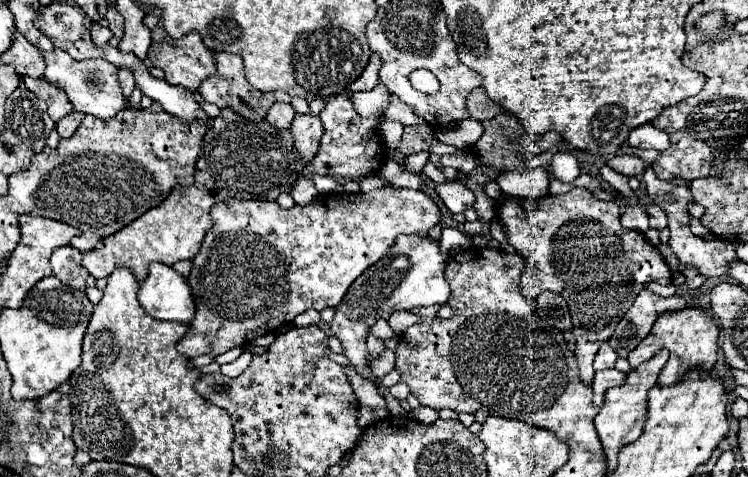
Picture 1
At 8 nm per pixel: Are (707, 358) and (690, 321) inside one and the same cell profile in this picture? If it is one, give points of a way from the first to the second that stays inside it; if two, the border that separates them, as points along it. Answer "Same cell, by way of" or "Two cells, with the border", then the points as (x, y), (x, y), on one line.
Same cell, by way of (706, 354), (695, 337)

